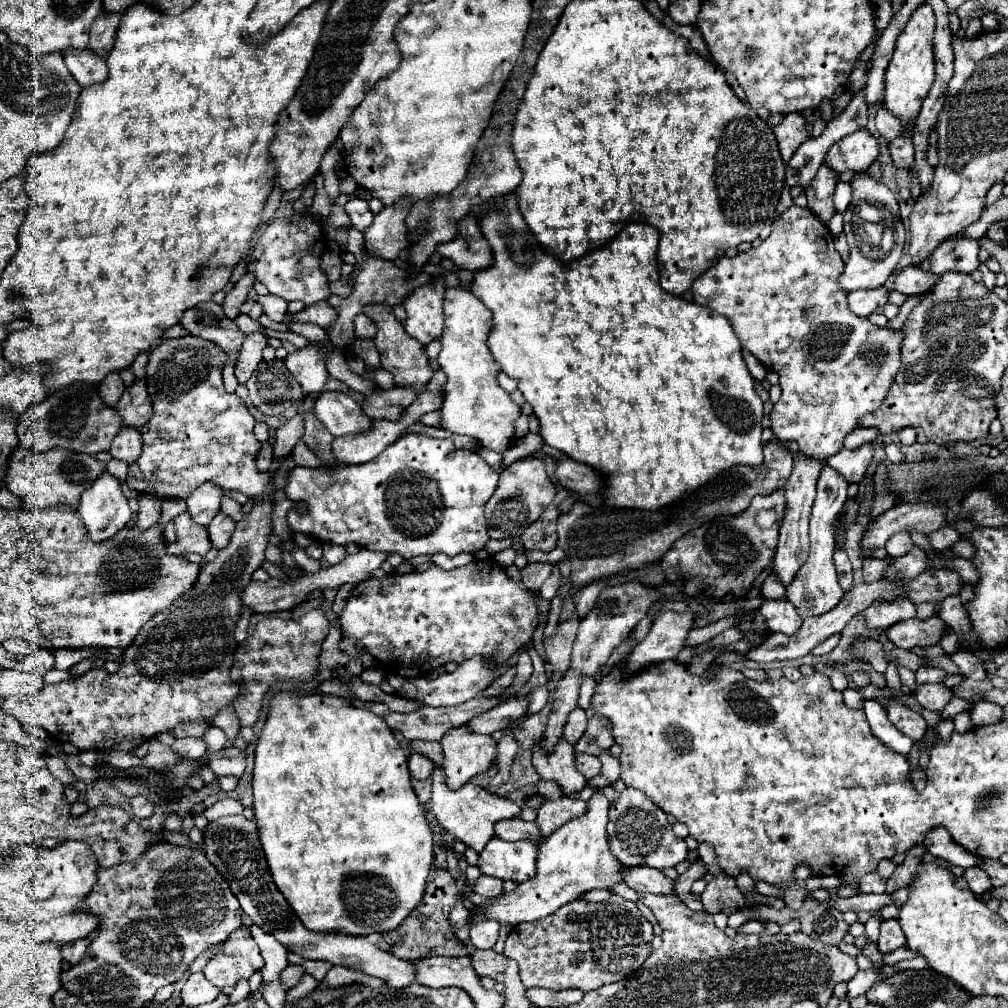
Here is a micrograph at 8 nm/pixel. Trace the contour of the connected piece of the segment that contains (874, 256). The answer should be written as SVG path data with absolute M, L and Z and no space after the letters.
M868 175L856 177L852 181L852 189L854 193L850 207L844 213L844 233L850 247L850 259L846 261L846 269L838 279L838 285L846 293L882 287L888 275L896 269L906 243L906 229L900 221L896 195Z

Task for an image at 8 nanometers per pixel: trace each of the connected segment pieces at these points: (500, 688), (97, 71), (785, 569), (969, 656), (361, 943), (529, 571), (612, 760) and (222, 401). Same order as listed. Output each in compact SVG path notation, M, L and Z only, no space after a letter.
M516 666L510 667L503 676L493 681L492 685L484 691L483 697L495 697L496 695L502 694L511 685L515 673Z
M66 49L64 61L80 87L102 83L108 75L104 57L94 53L92 49Z
M814 459L798 461L798 463L794 463L794 471L784 485L786 509L784 509L784 517L780 523L780 539L778 539L776 559L774 559L774 571L778 573L778 577L784 585L788 585L794 579L794 573L800 569L800 565L808 557L808 521L810 521L812 503L816 497L816 481L818 481L820 469L822 469L820 461L814 461Z
M956 651L956 653L950 655L950 659L958 665L958 669L962 669L962 675L966 675L970 679L984 679L986 677L982 661L972 651L966 651L966 653L964 651Z
M232 815L232 817L220 817L216 821L210 821L206 829L202 829L204 841L202 851L206 859L218 869L218 873L226 879L232 893L240 901L242 911L266 933L270 933L278 943L282 943L288 951L298 953L306 959L322 959L334 965L342 965L348 969L362 971L366 975L380 977L390 987L402 987L414 983L414 969L410 961L396 959L394 955L382 951L376 947L368 937L354 937L342 931L332 933L316 933L306 929L300 919L296 917L290 903L284 899L284 895L278 891L278 887L272 881L256 823L252 819L246 819L244 815Z
M534 562L528 563L521 570L522 583L530 590L538 590L542 586L542 579L549 577L553 564Z
M604 749L598 757L600 757L600 763L602 763L602 775L610 783L616 783L620 779L620 761L616 757L612 757L608 749Z
M192 335L178 339L164 339L150 353L146 379L148 379L148 393L152 399L154 415L144 427L140 427L144 449L142 455L130 463L126 477L126 485L130 489L136 489L138 493L154 491L150 495L160 495L164 499L168 497L186 499L198 485L206 481L214 481L222 489L236 489L252 499L274 491L274 483L270 481L268 473L258 471L254 463L260 451L260 441L252 433L256 419L252 417L252 413L238 395L230 395L224 391L222 369L228 357L230 355L224 353L216 343Z

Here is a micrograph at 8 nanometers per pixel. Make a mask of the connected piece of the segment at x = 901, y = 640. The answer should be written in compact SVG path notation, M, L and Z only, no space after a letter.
M936 615L930 619L914 617L914 619L894 623L892 627L886 629L886 635L900 649L912 649L912 647L924 647L924 645L938 643L944 627L946 623L940 621Z

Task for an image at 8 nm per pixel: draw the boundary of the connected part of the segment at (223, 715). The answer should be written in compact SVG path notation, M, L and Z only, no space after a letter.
M231 704L216 715L212 724L222 729L228 738L237 737L240 728L238 717Z

